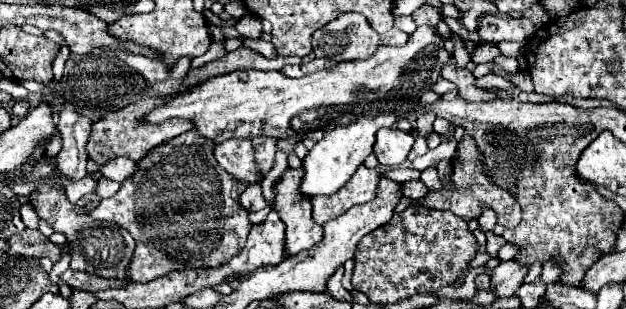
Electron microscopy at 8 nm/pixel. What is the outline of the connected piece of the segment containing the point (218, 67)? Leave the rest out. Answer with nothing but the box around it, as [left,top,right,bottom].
[189,49,301,85]

